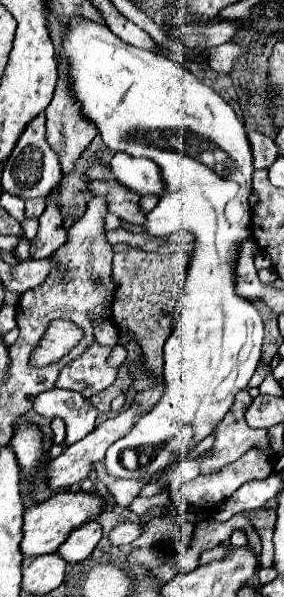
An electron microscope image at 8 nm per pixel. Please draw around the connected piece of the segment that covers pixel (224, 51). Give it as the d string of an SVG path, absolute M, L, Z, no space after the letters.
M225 43L219 47L213 47L211 51L211 69L215 69L217 73L229 73L233 61L243 53L245 49L237 43Z

